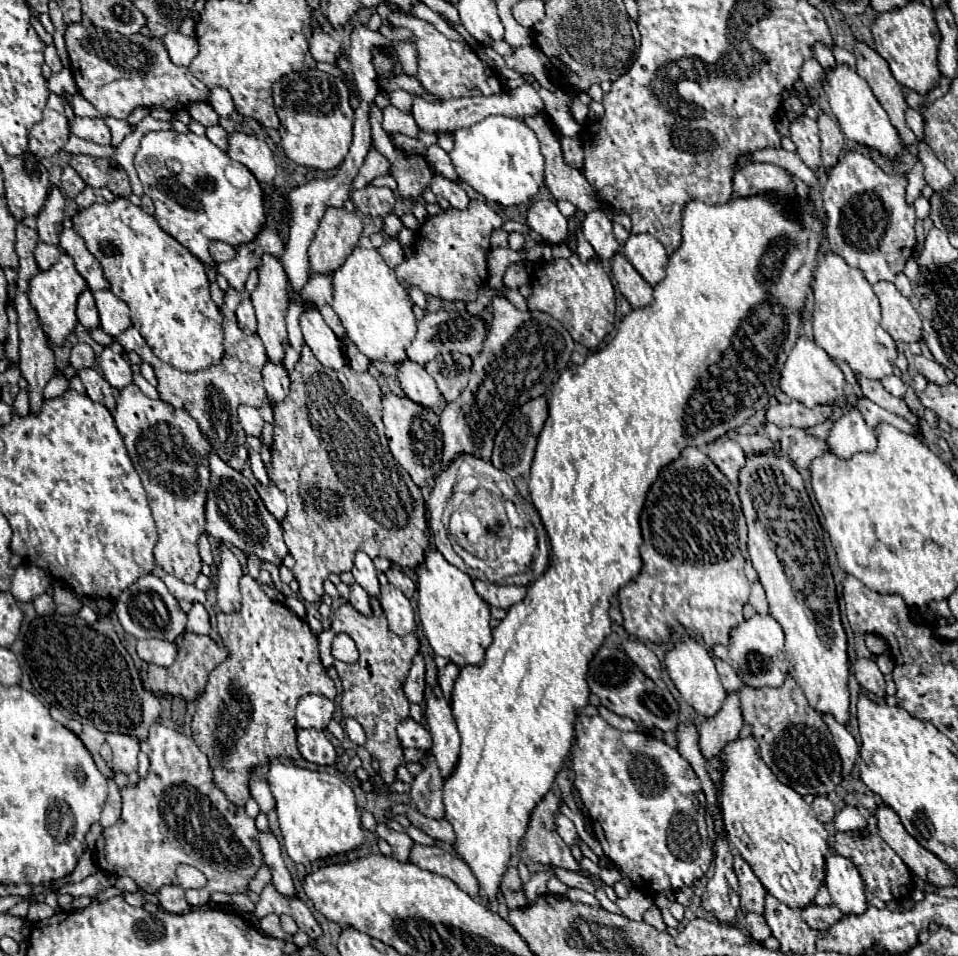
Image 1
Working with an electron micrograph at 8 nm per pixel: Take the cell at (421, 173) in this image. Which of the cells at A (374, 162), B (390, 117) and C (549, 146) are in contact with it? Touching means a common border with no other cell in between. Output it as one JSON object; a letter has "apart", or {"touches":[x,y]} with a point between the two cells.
{"A":{"touches":[384,157]},"B":{"touches":[382,125]},"C":"apart"}

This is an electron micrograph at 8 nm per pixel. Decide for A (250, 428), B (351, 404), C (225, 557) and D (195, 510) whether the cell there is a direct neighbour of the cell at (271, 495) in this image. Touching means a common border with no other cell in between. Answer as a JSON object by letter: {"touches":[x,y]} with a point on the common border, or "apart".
{"A":"apart","B":{"touches":[285,499]},"C":"apart","D":"apart"}

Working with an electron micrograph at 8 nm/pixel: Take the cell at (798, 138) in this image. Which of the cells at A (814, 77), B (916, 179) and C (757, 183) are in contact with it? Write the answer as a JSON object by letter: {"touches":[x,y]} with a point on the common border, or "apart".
{"A":"apart","B":"apart","C":"apart"}

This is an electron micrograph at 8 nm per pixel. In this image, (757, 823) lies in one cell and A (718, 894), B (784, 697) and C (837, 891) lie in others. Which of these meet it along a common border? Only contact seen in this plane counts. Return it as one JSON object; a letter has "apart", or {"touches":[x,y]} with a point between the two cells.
{"A":{"touches":[728,841]},"B":{"touches":[772,770]},"C":{"touches":[824,867]}}

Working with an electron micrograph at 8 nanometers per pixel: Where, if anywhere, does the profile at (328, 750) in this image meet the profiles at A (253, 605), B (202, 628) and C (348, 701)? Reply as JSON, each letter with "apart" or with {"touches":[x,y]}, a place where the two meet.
{"A":{"touches":[297,742]},"B":"apart","C":"apart"}

